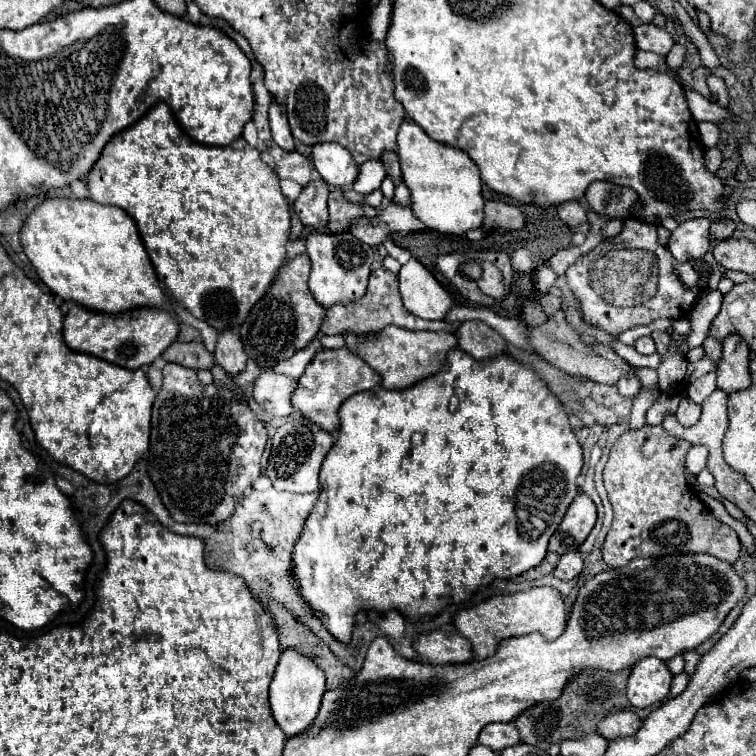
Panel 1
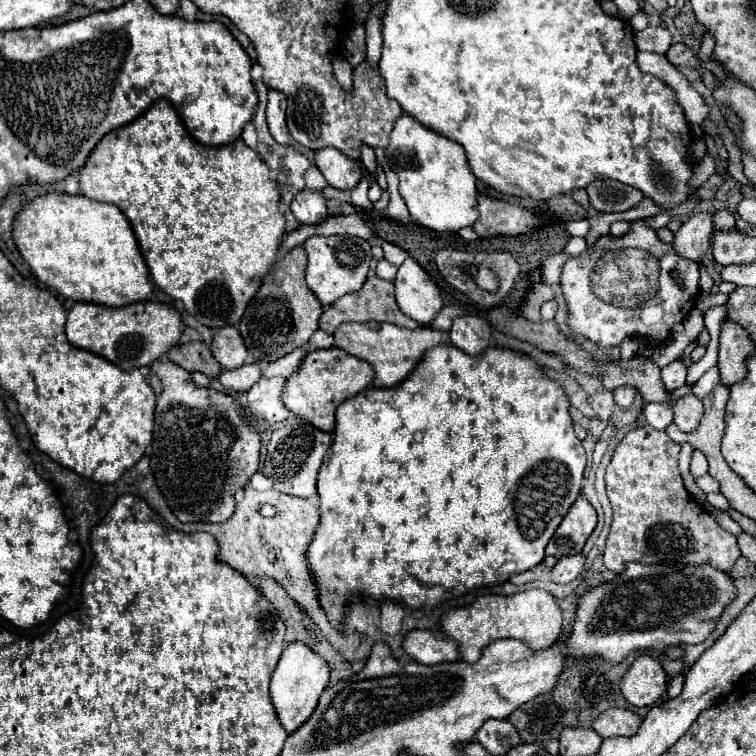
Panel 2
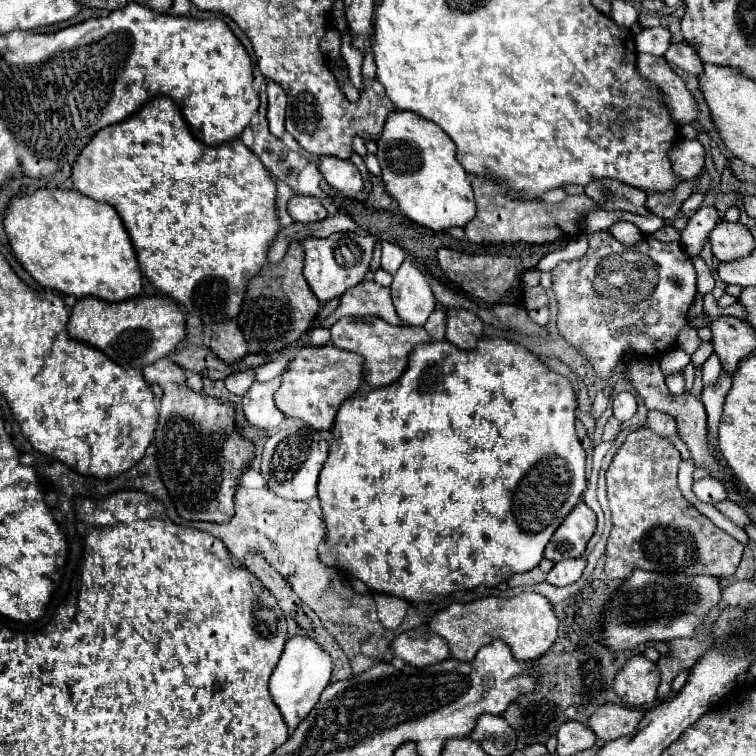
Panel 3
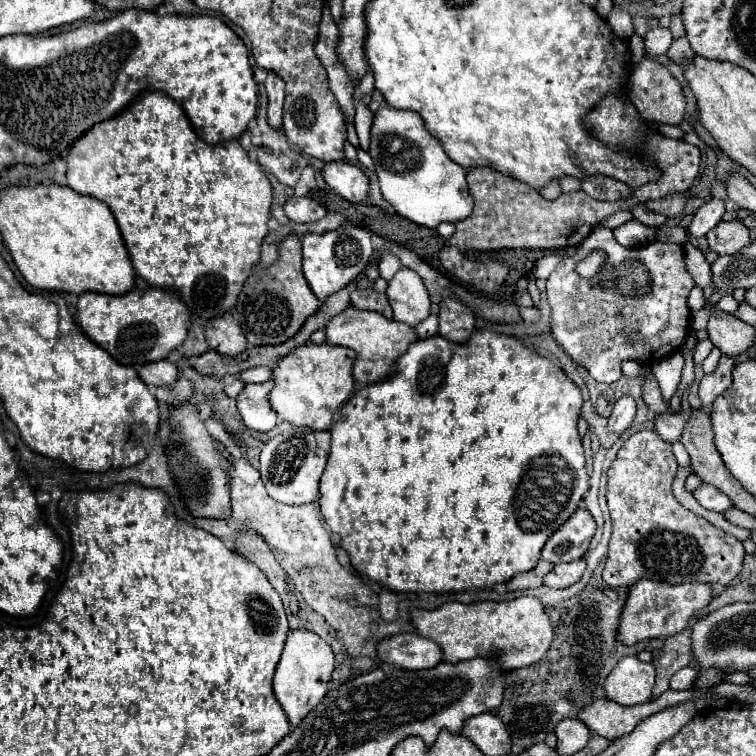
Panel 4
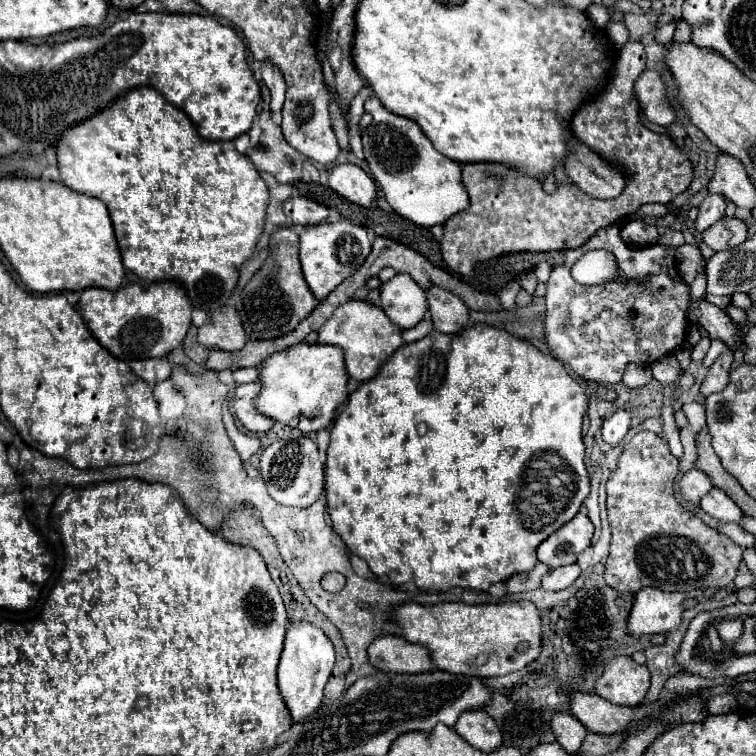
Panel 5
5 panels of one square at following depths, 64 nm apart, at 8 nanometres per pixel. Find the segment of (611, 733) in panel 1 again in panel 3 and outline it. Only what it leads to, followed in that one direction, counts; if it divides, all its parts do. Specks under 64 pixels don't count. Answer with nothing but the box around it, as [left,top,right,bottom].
[588,704,644,742]

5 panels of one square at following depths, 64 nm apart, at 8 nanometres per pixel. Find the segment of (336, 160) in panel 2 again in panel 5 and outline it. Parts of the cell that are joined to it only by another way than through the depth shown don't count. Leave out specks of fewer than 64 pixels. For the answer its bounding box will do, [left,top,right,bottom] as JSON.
[328,164,376,206]

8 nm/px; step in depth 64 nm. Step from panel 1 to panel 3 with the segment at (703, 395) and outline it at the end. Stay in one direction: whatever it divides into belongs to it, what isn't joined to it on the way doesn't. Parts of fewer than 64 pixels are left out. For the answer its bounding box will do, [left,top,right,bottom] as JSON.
[702,354,722,386]

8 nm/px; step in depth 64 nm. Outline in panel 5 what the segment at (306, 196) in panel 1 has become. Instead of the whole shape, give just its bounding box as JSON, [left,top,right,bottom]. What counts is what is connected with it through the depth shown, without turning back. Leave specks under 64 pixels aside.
[284,198,328,226]

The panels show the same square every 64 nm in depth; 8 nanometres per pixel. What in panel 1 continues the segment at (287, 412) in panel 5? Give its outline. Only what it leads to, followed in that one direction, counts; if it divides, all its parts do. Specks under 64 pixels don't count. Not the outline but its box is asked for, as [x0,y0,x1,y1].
[292,348,380,432]

